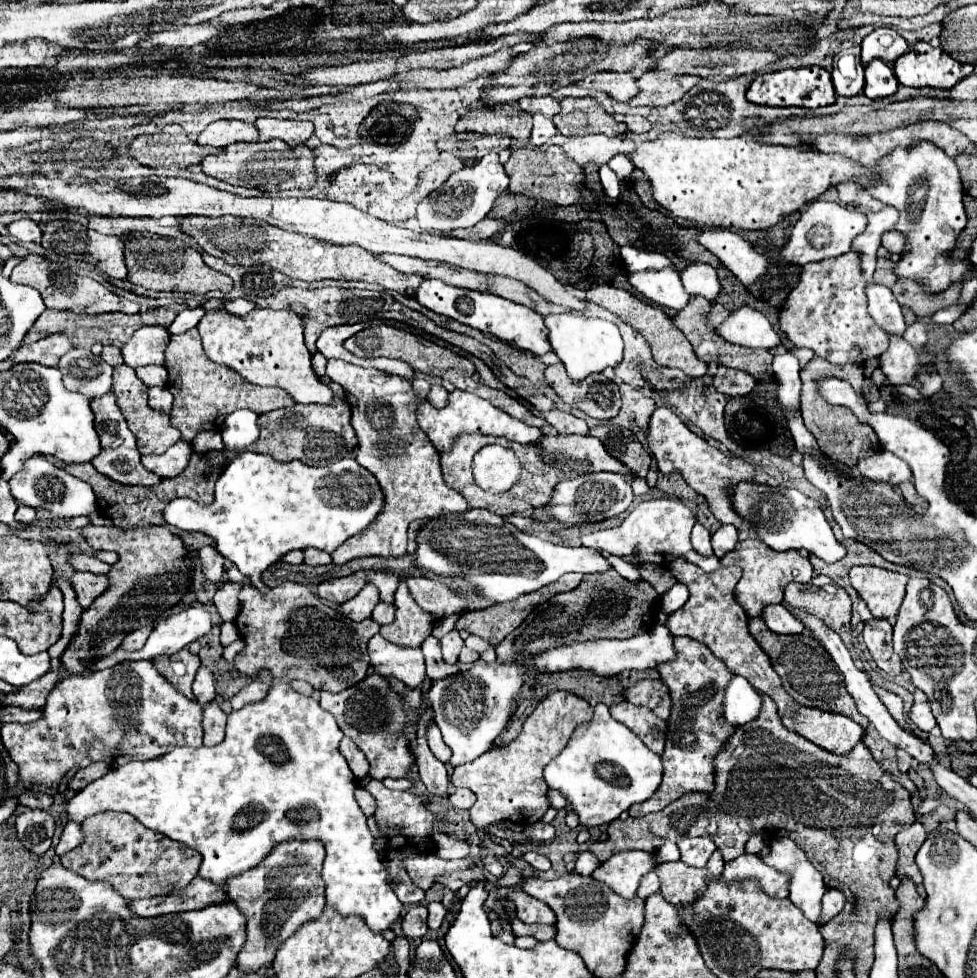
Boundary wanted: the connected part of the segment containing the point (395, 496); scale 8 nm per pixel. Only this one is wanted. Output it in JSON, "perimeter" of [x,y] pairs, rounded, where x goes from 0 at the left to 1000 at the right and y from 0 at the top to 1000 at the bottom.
{"perimeter":[[[349,368],[335,370],[335,384],[353,397],[357,413],[367,411],[359,417],[359,436],[367,450],[363,470],[386,489],[394,507],[386,530],[372,544],[363,546],[339,564],[341,577],[353,577],[369,569],[410,569],[417,560],[419,534],[431,528],[443,530],[449,526],[480,521],[478,511],[453,493],[449,462],[425,429],[427,403],[421,391],[384,376],[367,376]]]}

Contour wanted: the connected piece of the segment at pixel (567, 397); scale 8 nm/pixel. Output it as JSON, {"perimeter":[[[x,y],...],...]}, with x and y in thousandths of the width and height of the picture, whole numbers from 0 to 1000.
{"perimeter":[[[572,370],[558,378],[558,387],[560,393],[578,413],[597,419],[605,427],[625,429],[634,423],[636,417],[634,397],[617,382],[599,387],[599,391],[589,391],[582,389],[578,374]]]}

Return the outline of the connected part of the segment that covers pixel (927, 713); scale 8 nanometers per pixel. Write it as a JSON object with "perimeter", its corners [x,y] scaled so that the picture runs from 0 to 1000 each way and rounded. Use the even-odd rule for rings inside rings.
{"perimeter":[[[945,718],[945,720],[934,720],[934,724],[930,726],[930,734],[932,734],[932,738],[941,744],[941,746],[945,746],[945,748],[953,748],[955,744],[957,744],[957,732],[953,730],[953,724],[951,724],[951,720],[949,718]]]}

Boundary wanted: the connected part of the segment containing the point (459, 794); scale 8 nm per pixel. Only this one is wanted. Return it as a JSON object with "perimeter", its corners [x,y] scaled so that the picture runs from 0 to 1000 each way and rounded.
{"perimeter":[[[470,806],[470,808],[466,808],[466,812],[460,814],[460,820],[462,820],[464,826],[480,828],[486,822],[486,812],[482,808],[478,808],[478,806]]]}

